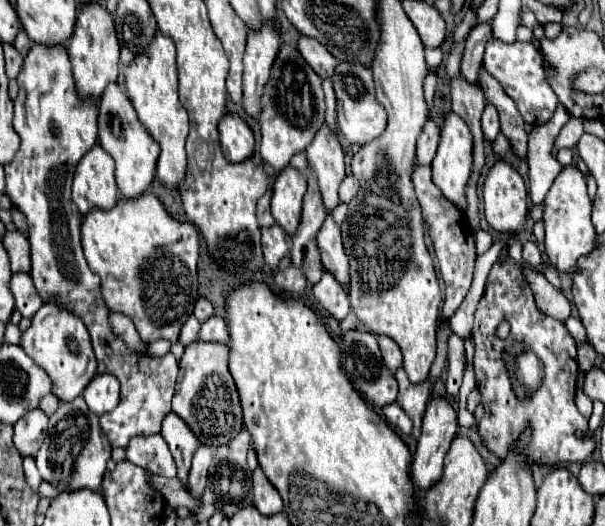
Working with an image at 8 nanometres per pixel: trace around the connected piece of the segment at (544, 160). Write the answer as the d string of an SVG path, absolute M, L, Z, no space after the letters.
M558 104L550 122L532 128L528 136L528 154L526 154L530 166L528 184L530 184L530 200L534 206L538 206L544 200L548 188L552 186L554 178L562 170L562 164L550 152L554 148L554 140L558 132L568 122L568 118L570 114L566 112L566 108Z

